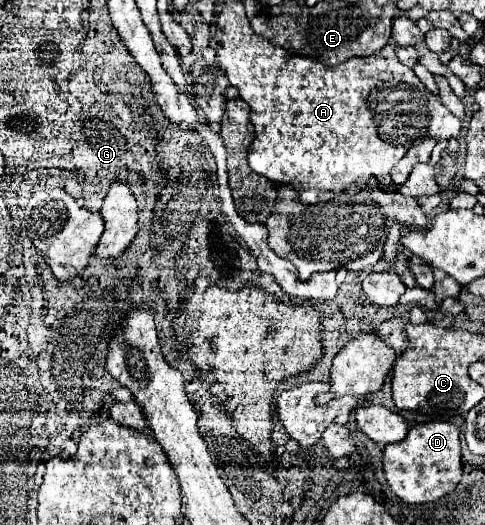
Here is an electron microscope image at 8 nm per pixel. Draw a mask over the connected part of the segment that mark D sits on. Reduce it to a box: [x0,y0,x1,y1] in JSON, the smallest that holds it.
[384,422,462,504]

